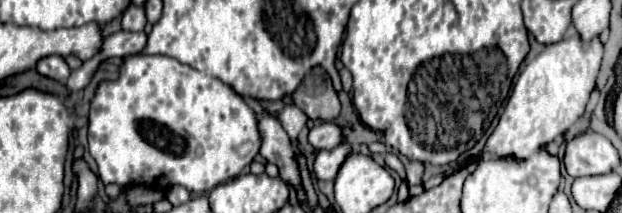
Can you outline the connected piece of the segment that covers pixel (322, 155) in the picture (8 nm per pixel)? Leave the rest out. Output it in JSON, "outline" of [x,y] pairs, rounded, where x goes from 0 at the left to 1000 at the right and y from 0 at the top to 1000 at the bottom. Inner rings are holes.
{"outline":[[[547,671],[537,700],[521,700],[511,709],[508,728],[508,831],[521,840],[521,850],[537,850],[550,765],[556,756],[556,737],[566,718],[566,690],[559,671]]]}

